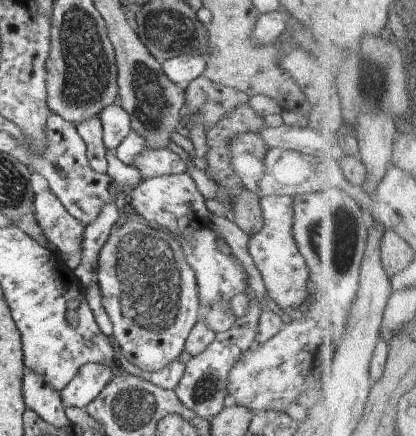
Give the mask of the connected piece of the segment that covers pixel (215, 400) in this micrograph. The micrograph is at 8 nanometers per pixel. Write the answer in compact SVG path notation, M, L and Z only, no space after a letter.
M246 287L244 293L248 294L251 299L248 314L237 318L230 329L218 332L215 339L210 342L210 345L208 345L204 351L192 357L191 360L185 364L181 383L178 383L174 389L177 398L182 404L207 420L218 415L229 401L229 371L240 357L242 357L242 354L250 349L250 345L252 345L255 337L261 334L259 325L262 314L260 302L252 295L249 287Z

